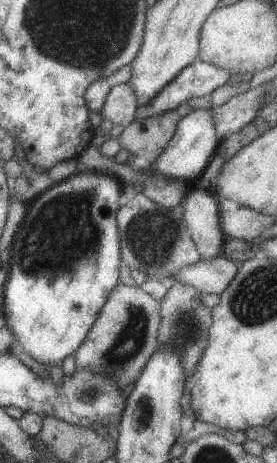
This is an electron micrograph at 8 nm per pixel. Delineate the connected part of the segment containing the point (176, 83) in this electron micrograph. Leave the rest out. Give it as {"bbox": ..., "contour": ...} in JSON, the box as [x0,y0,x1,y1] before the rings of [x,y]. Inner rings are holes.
{"bbox":[135,57,229,121],"contour":[[[197,57],[177,77],[171,79],[157,96],[145,105],[138,105],[135,119],[141,121],[166,111],[176,110],[177,106],[191,97],[208,97],[214,89],[227,83],[229,76],[227,71],[209,65]]]}

